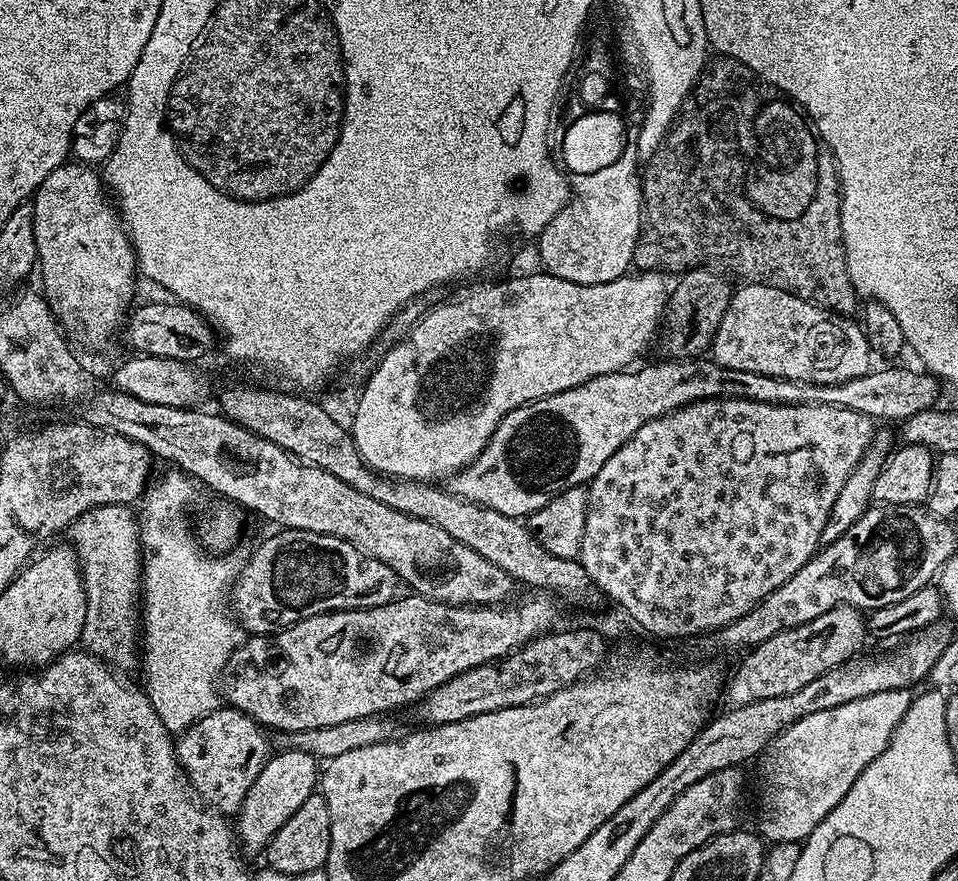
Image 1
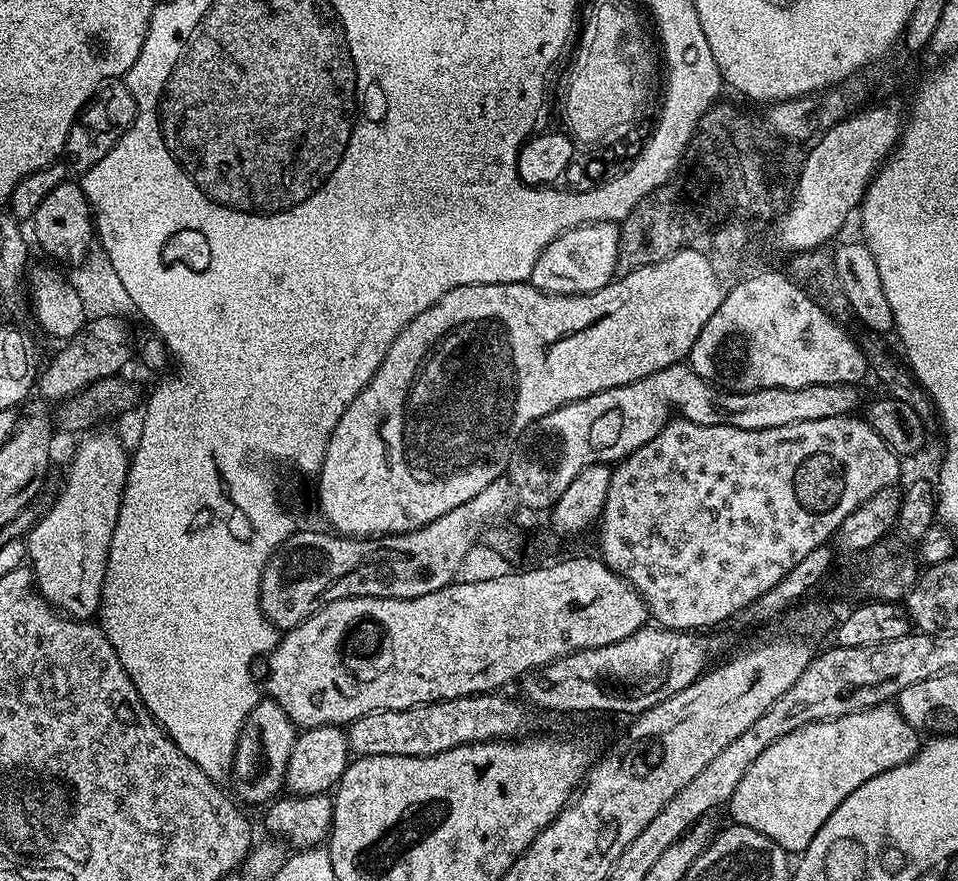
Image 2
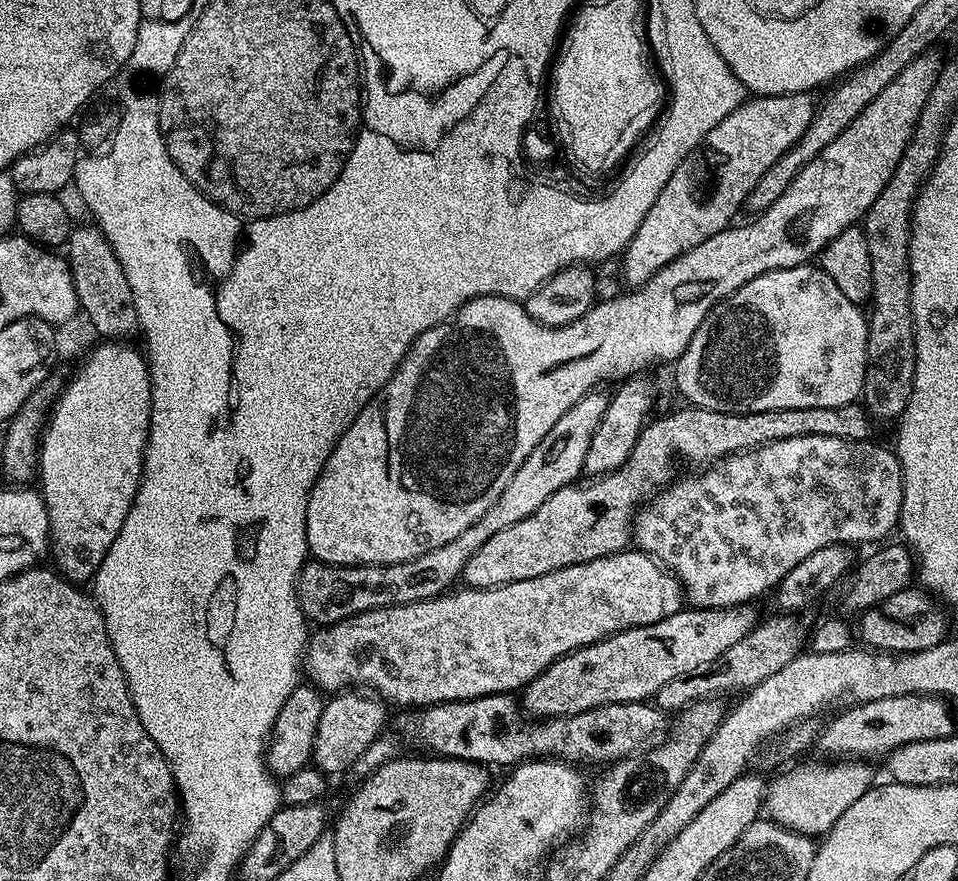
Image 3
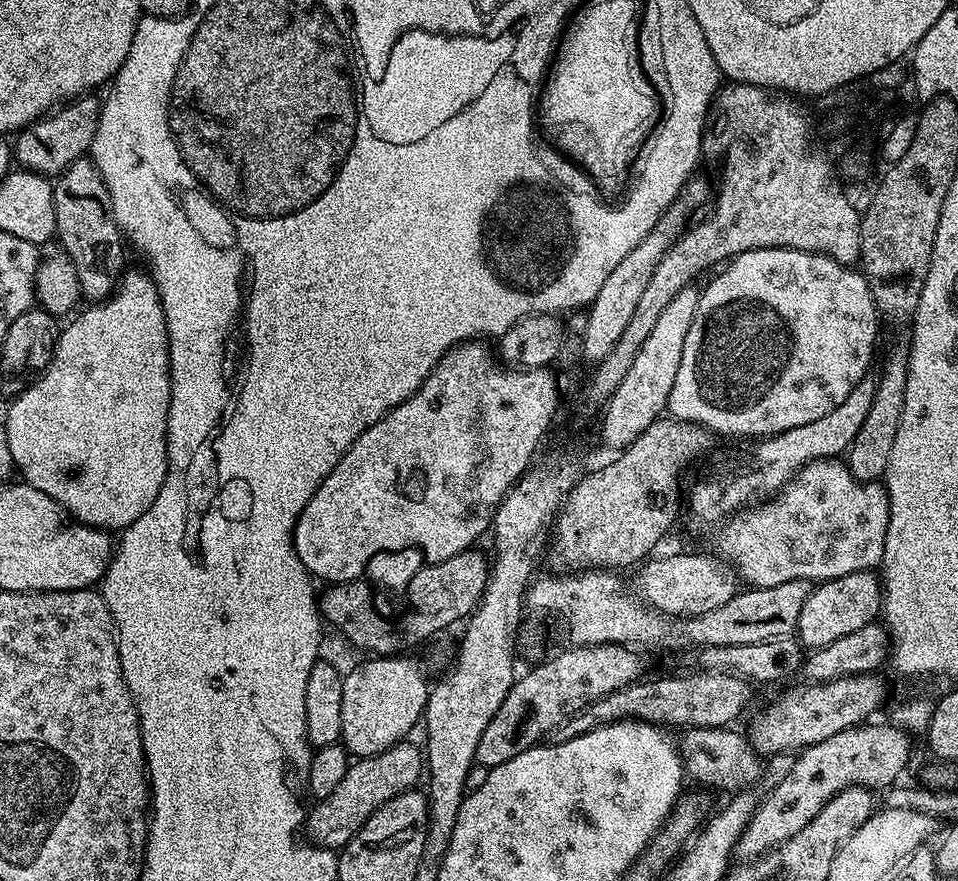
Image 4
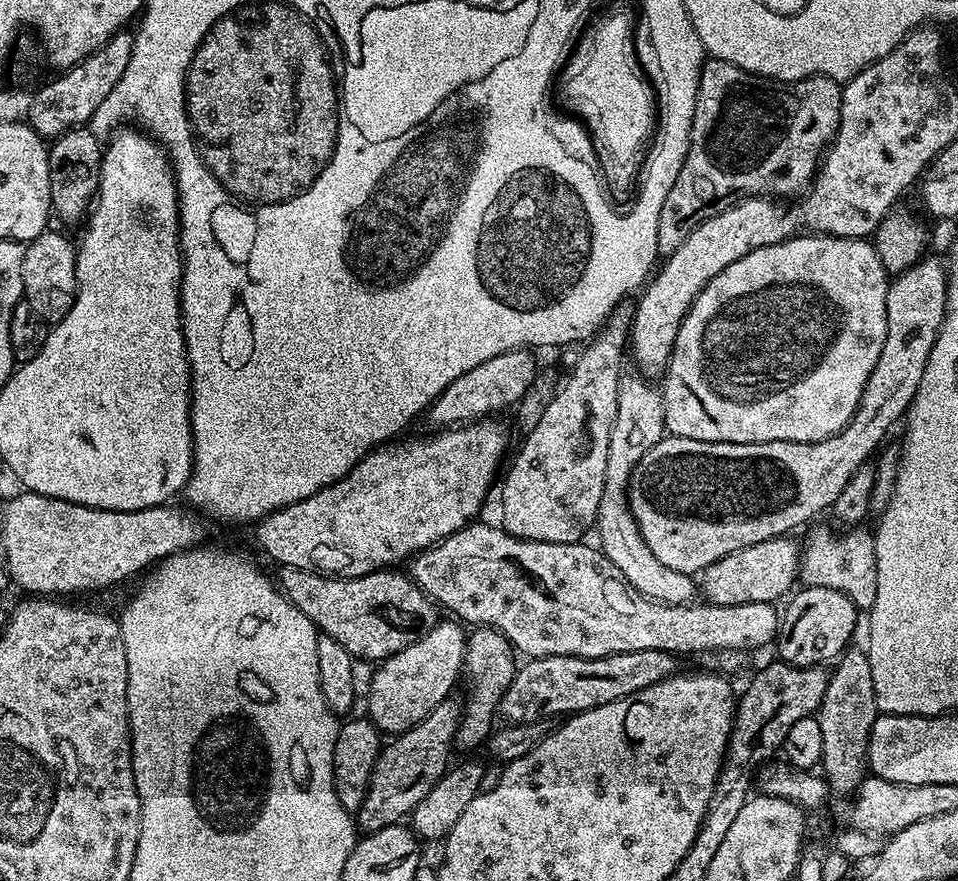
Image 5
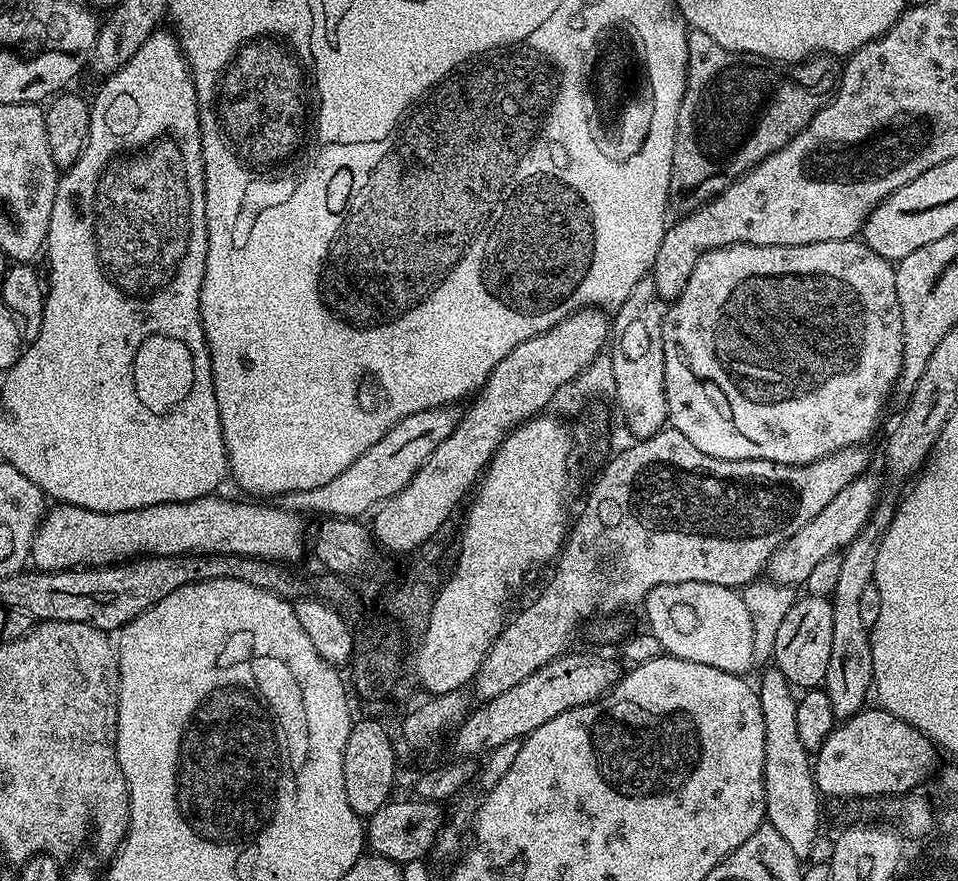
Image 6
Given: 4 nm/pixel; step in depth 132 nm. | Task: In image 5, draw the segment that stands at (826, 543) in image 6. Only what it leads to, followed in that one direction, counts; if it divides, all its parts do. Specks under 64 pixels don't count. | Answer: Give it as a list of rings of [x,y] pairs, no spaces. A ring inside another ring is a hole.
[[[791,535],[775,536],[766,542],[746,546],[734,554],[726,554],[726,558],[705,568],[698,580],[699,587],[700,584],[704,587],[703,599],[710,604],[738,606],[746,602],[770,604],[779,601],[779,596],[787,597],[788,587],[797,583],[802,555],[792,539]]]

